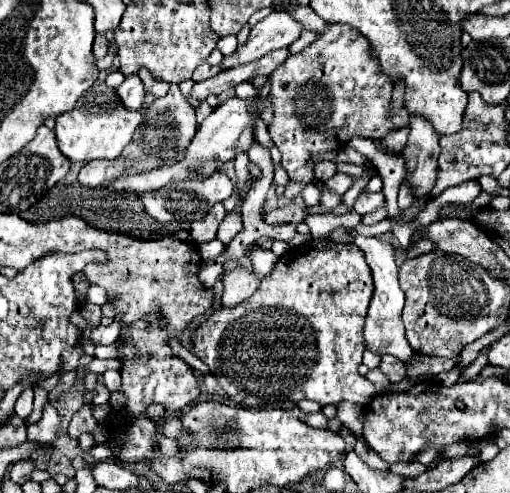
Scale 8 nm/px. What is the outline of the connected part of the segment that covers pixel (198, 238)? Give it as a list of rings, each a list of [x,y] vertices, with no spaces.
[[[218,202],[210,208],[210,212],[198,220],[198,222],[192,222],[192,228],[190,228],[190,236],[196,244],[202,244],[202,242],[210,242],[216,238],[216,232],[218,232],[218,226],[220,222],[224,220],[226,216],[226,210],[224,206]]]

